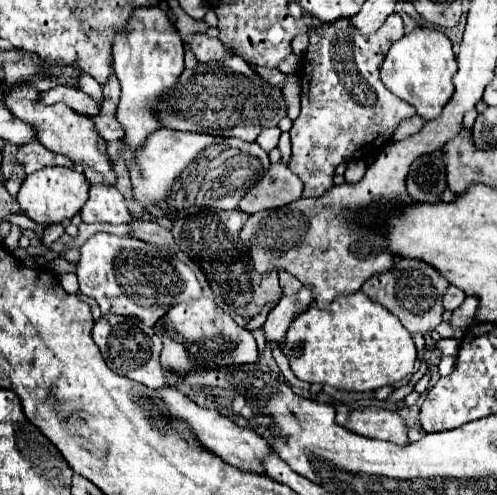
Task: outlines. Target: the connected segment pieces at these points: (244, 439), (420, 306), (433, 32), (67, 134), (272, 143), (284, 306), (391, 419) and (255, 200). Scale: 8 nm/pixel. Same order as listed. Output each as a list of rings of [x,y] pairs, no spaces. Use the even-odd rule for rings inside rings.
[[[162,387],[156,391],[160,399],[166,401],[172,417],[188,423],[188,427],[192,429],[192,433],[198,437],[198,441],[210,449],[212,453],[216,453],[220,459],[224,459],[228,465],[240,469],[240,471],[250,471],[250,473],[258,473],[258,475],[266,475],[264,473],[264,467],[262,467],[262,459],[264,455],[268,453],[274,453],[272,449],[268,449],[268,443],[256,435],[252,429],[244,429],[240,425],[236,425],[234,421],[230,421],[228,417],[220,415],[218,411],[212,411],[212,409],[202,409],[198,407],[196,403],[192,403],[188,397],[180,395],[176,389],[170,389],[170,387]]]
[[[394,259],[392,269],[372,275],[362,285],[362,291],[376,303],[382,303],[390,313],[394,313],[402,325],[410,333],[428,333],[434,331],[436,325],[442,321],[444,307],[440,303],[444,291],[448,289],[448,281],[428,263],[418,259]]]
[[[416,27],[414,31],[410,31],[392,45],[380,67],[380,79],[394,95],[414,105],[420,117],[430,121],[436,119],[444,105],[450,101],[454,93],[452,77],[456,71],[458,65],[450,39],[438,29]]]
[[[16,85],[8,91],[6,95],[6,107],[20,119],[32,123],[38,129],[38,141],[52,153],[60,153],[66,155],[68,159],[72,159],[74,163],[84,167],[84,175],[88,179],[88,183],[102,183],[102,185],[116,185],[116,173],[112,169],[112,161],[108,157],[106,151],[106,141],[100,139],[100,135],[96,135],[94,127],[92,127],[92,119],[86,115],[78,115],[72,109],[68,109],[64,103],[58,105],[40,105],[38,101],[38,91],[30,85]]]
[[[278,127],[264,129],[264,131],[258,135],[256,143],[258,143],[264,151],[272,151],[272,149],[278,145],[278,137],[280,137],[280,129],[278,129]]]
[[[302,287],[296,297],[284,297],[280,303],[268,313],[268,319],[264,323],[264,337],[266,343],[280,343],[288,331],[288,325],[296,311],[304,311],[312,305],[312,291],[310,287]]]
[[[336,403],[336,423],[362,437],[390,441],[396,445],[408,443],[406,437],[408,427],[396,411],[364,407],[364,409],[354,409],[350,415],[350,409],[346,405]]]
[[[270,165],[270,169],[264,173],[264,177],[246,191],[246,195],[240,199],[238,209],[244,213],[256,213],[262,209],[276,209],[286,203],[292,203],[302,197],[302,183],[292,171],[282,165]]]

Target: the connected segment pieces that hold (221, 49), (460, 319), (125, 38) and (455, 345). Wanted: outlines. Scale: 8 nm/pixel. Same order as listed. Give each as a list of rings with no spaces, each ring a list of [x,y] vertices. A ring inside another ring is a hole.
[[[206,33],[204,35],[192,35],[192,41],[190,41],[190,49],[194,51],[196,59],[200,63],[204,61],[220,61],[228,55],[232,55],[232,51],[228,51],[218,39],[210,39]]]
[[[466,297],[464,303],[458,309],[454,309],[452,319],[450,319],[450,325],[452,327],[460,327],[460,329],[466,329],[468,325],[472,325],[476,307],[478,307],[478,301],[474,297]]]
[[[140,7],[138,11],[134,11],[130,15],[124,31],[116,33],[112,53],[114,53],[114,69],[116,69],[116,75],[122,85],[118,121],[122,123],[124,131],[126,131],[126,141],[130,143],[132,149],[136,149],[144,143],[144,139],[152,131],[160,129],[160,121],[158,121],[156,113],[152,111],[152,105],[160,99],[162,91],[168,91],[178,81],[180,73],[184,71],[184,45],[182,45],[182,39],[178,35],[174,23],[168,19],[168,15],[160,7]]]
[[[453,338],[440,339],[435,346],[441,350],[442,354],[456,357],[460,347],[460,341]]]

